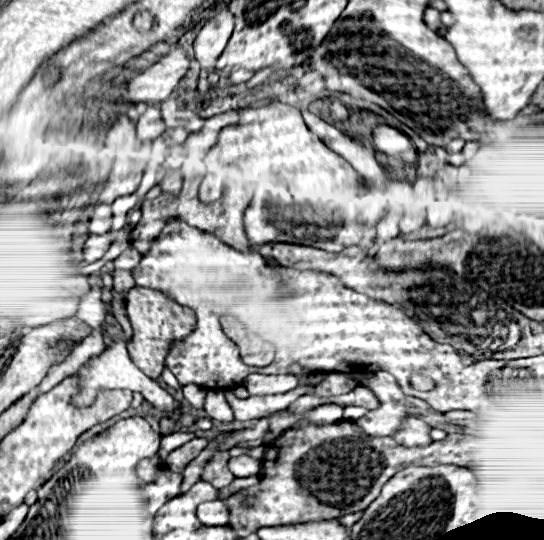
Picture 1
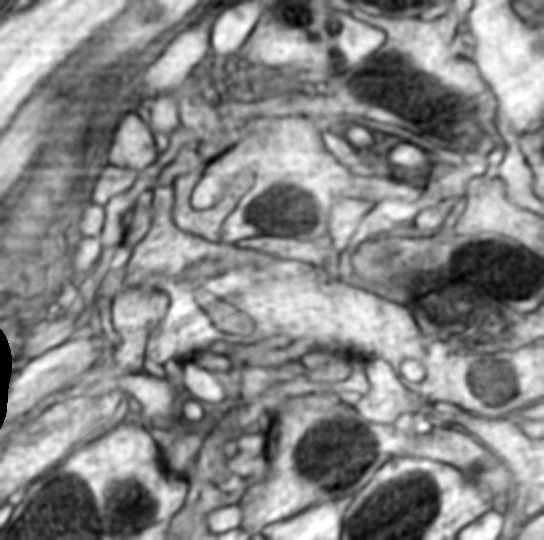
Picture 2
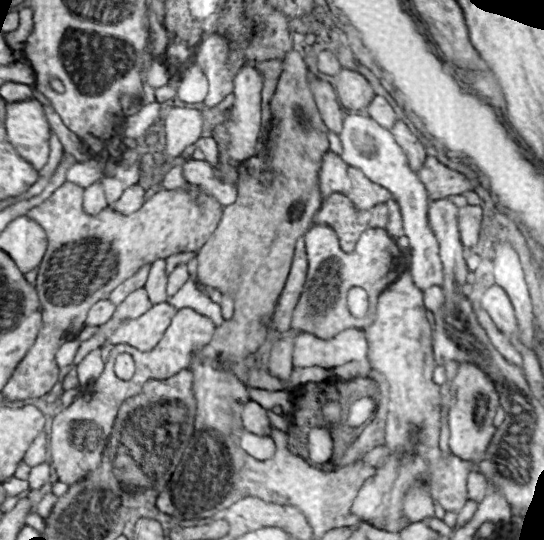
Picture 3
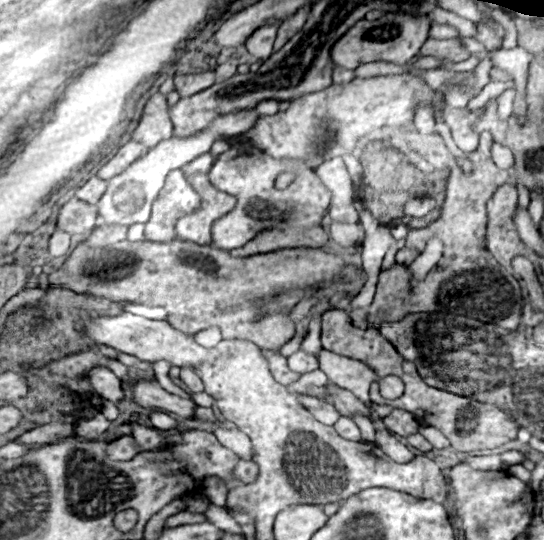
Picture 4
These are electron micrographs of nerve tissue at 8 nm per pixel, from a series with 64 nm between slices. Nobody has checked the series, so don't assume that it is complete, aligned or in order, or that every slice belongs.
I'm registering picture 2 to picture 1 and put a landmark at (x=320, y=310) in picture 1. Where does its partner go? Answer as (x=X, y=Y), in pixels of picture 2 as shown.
(x=308, y=296)

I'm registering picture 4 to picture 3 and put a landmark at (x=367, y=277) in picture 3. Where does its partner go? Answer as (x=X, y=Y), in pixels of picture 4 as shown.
(x=262, y=173)

